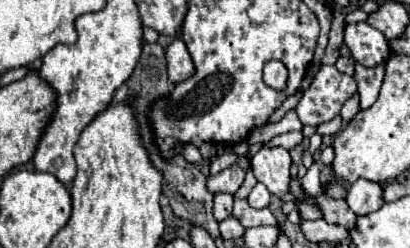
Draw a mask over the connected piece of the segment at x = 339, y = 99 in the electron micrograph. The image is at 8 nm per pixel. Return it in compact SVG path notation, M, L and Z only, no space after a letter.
M325 65L299 99L295 111L303 125L317 127L325 121L331 121L355 91L357 83L353 77L341 75L333 65Z

